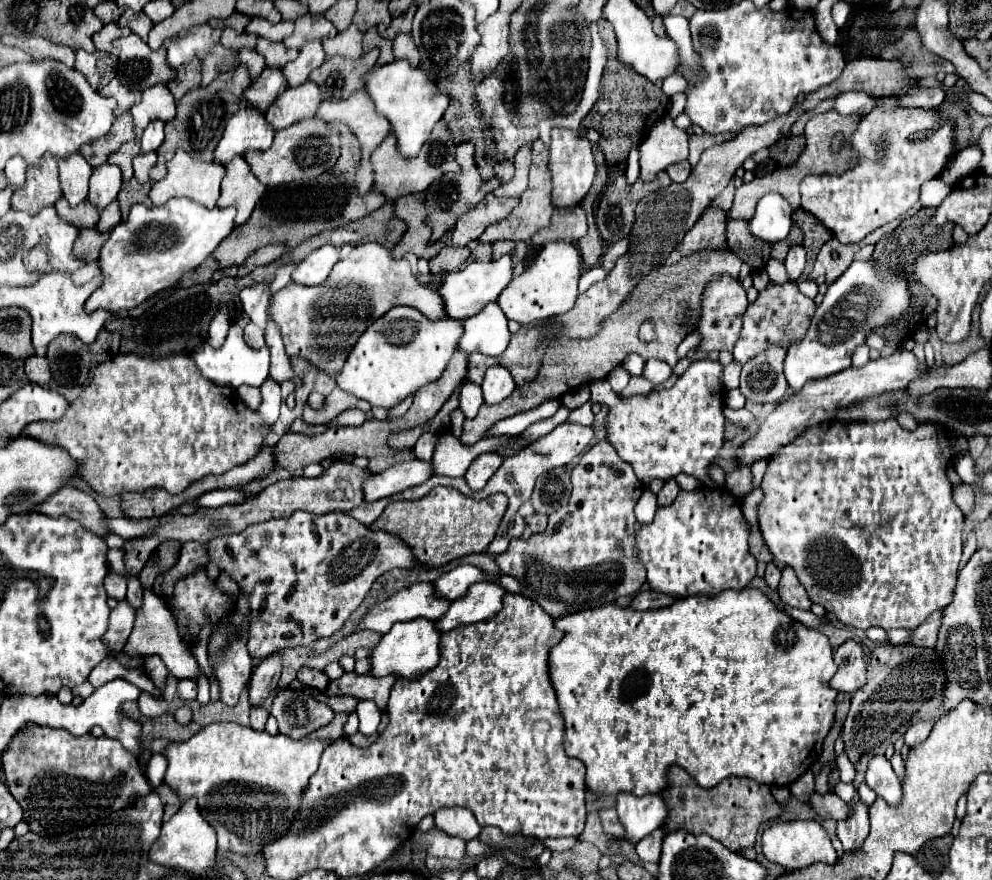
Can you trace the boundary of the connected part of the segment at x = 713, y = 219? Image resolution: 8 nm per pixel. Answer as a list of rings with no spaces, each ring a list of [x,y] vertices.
[[[709,206],[703,216],[697,220],[697,224],[685,234],[683,242],[669,254],[665,264],[673,264],[681,260],[683,256],[689,256],[691,252],[703,250],[703,248],[723,248],[725,246],[725,222],[727,216],[721,208]]]

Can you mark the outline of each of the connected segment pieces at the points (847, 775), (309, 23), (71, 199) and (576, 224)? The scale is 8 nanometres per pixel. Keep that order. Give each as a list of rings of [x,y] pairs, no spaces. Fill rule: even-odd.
[[[845,752],[837,758],[837,768],[839,768],[839,774],[841,774],[841,780],[843,780],[843,782],[853,782],[853,778],[855,778],[855,768],[853,768],[853,764],[845,758]]]
[[[305,14],[305,16],[295,20],[295,32],[291,34],[291,38],[285,38],[283,44],[287,48],[299,50],[305,42],[325,40],[325,38],[331,38],[333,34],[337,34],[337,30],[335,30],[335,26],[329,20],[325,20],[323,16]]]
[[[79,152],[71,154],[69,160],[59,162],[61,190],[71,206],[77,206],[79,202],[87,200],[91,172],[93,172],[93,168],[87,164],[87,160]]]
[[[581,206],[577,212],[555,212],[555,215],[552,214],[549,231],[544,231],[543,234],[541,232],[537,232],[531,238],[535,246],[544,246],[551,240],[565,240],[575,244],[579,238],[587,234],[587,214]]]

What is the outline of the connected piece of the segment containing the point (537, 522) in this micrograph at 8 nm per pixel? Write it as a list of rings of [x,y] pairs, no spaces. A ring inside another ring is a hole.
[[[531,514],[531,516],[527,516],[525,520],[527,520],[527,526],[531,528],[533,534],[543,532],[545,526],[547,526],[547,516],[545,516],[545,514]]]

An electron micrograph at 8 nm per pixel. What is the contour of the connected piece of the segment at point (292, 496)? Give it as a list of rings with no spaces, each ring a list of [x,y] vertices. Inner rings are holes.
[[[335,462],[331,464],[321,476],[317,478],[287,478],[281,482],[275,482],[267,486],[259,496],[247,500],[245,504],[227,504],[219,508],[199,508],[191,516],[181,516],[179,512],[171,512],[169,520],[157,530],[155,534],[147,534],[143,538],[137,538],[133,544],[125,544],[123,550],[127,552],[125,556],[125,566],[131,574],[139,574],[141,568],[145,566],[149,554],[163,542],[163,540],[197,540],[197,542],[209,542],[217,536],[229,536],[235,532],[245,530],[251,524],[265,522],[269,518],[283,518],[293,514],[295,510],[307,510],[313,514],[327,514],[335,510],[351,510],[357,506],[365,504],[365,494],[361,494],[361,482],[365,482],[365,474],[371,474],[369,468],[359,468],[347,462]]]

